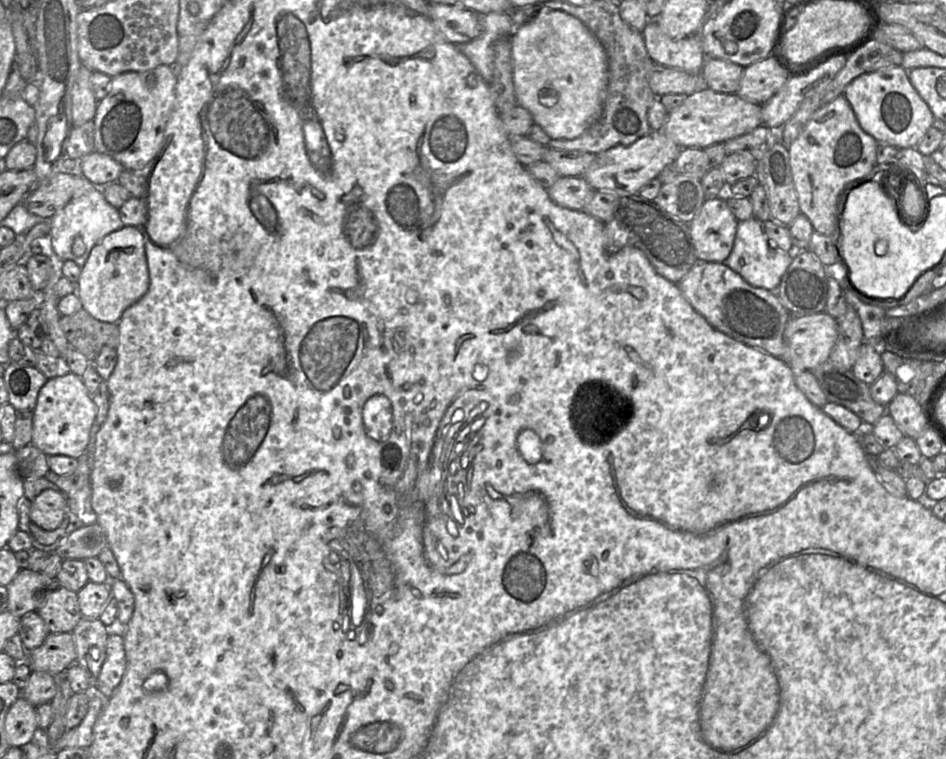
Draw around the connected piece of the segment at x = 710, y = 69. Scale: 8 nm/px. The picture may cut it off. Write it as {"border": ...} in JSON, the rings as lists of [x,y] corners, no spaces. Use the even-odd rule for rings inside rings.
{"border":[[[706,57],[701,70],[703,83],[709,89],[727,94],[737,94],[744,67],[727,60]]]}

